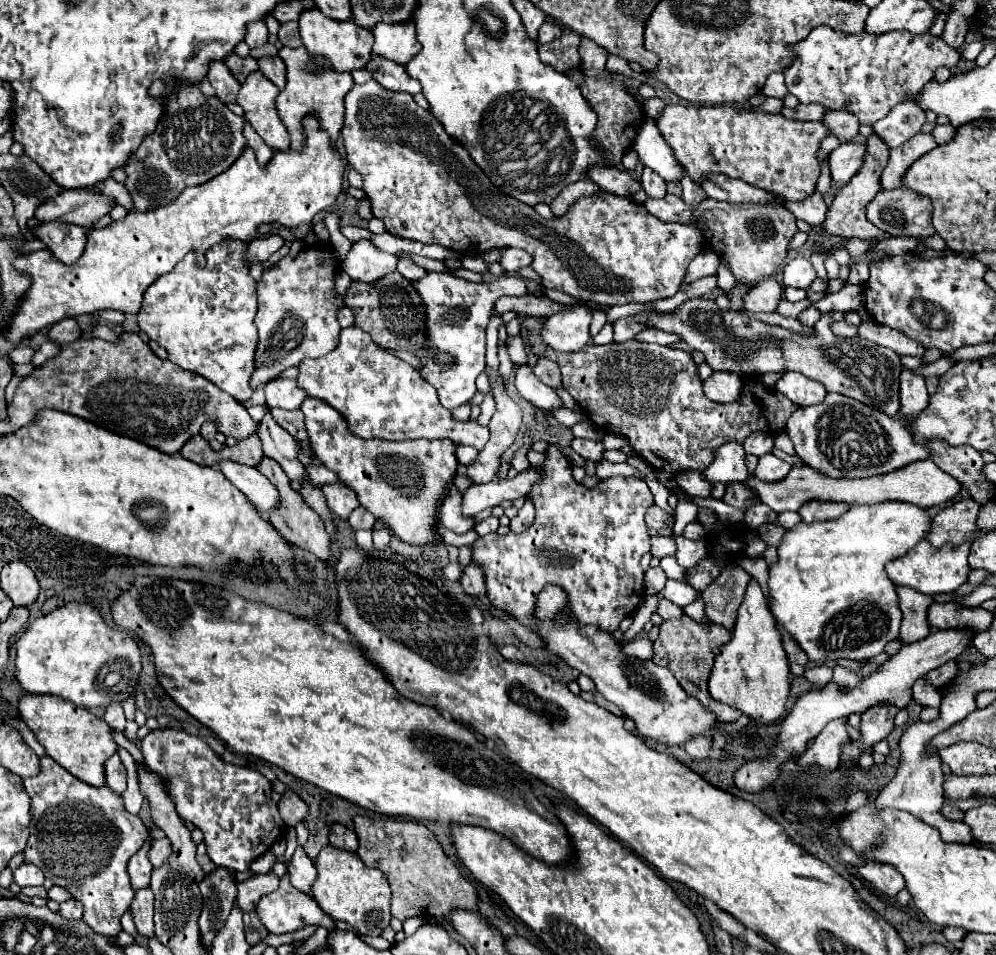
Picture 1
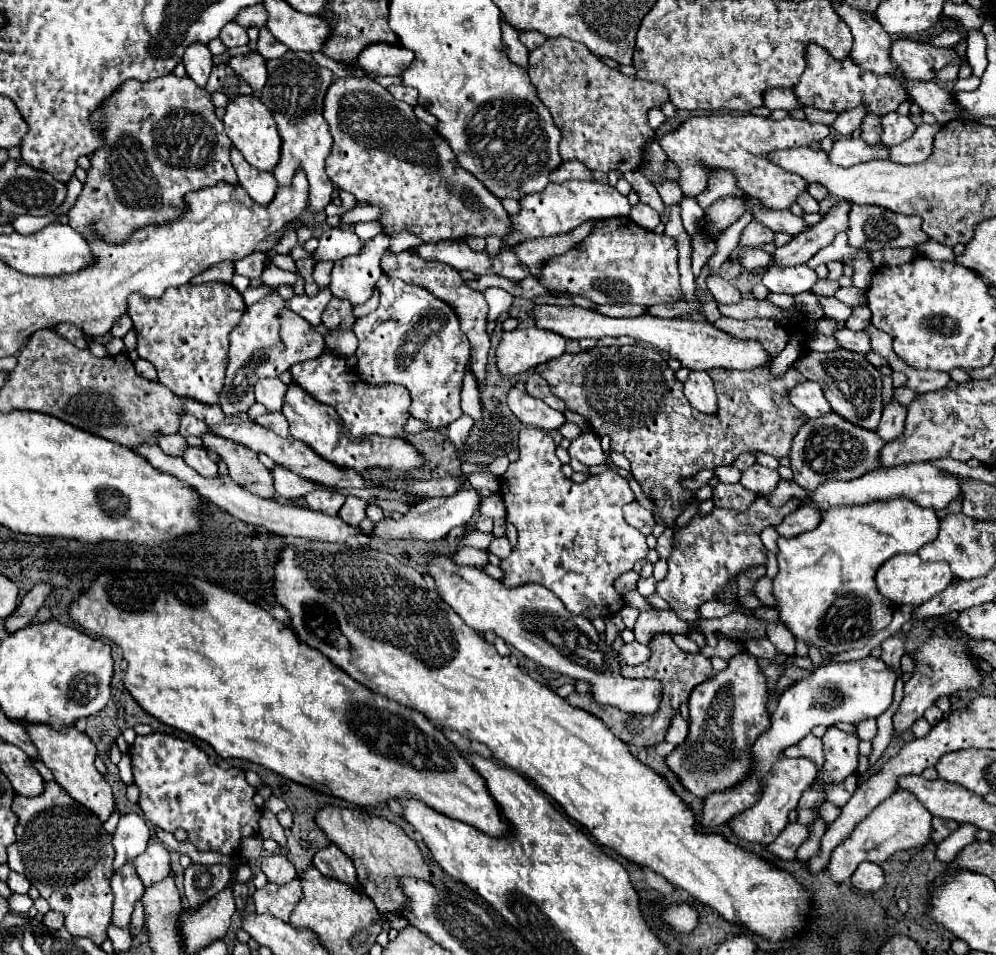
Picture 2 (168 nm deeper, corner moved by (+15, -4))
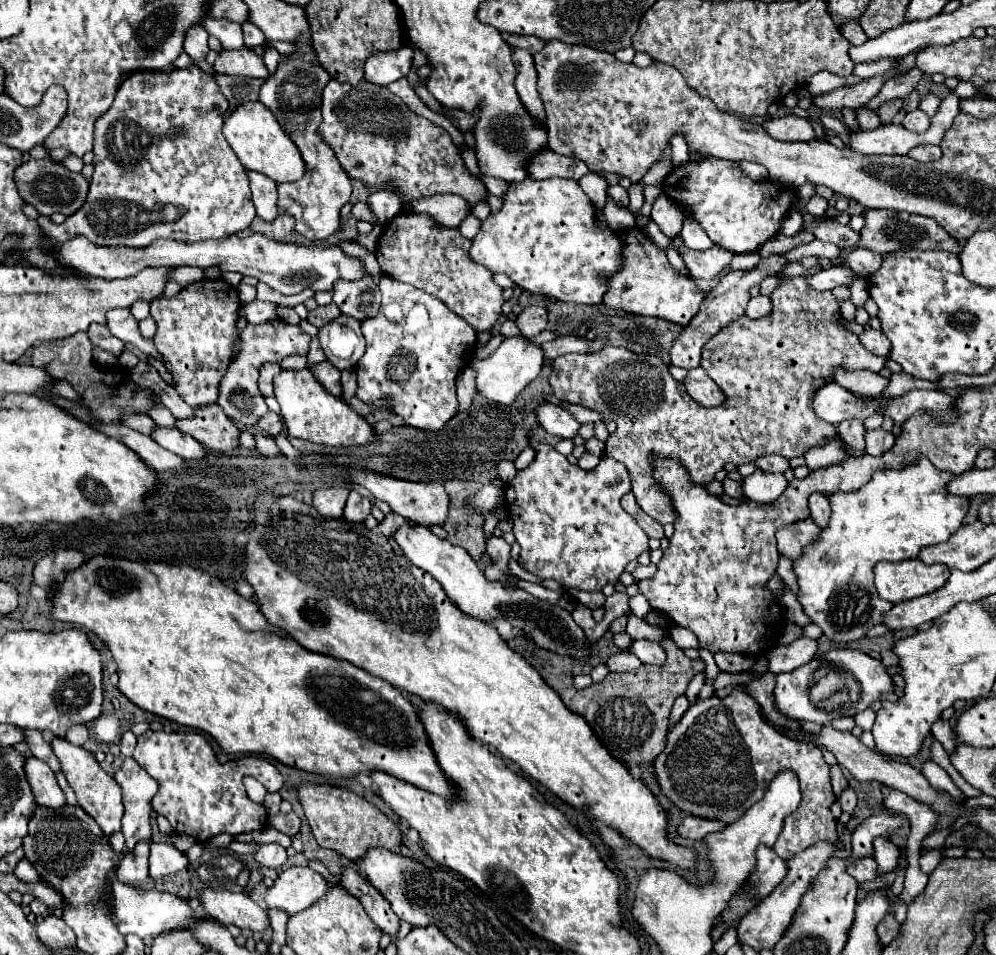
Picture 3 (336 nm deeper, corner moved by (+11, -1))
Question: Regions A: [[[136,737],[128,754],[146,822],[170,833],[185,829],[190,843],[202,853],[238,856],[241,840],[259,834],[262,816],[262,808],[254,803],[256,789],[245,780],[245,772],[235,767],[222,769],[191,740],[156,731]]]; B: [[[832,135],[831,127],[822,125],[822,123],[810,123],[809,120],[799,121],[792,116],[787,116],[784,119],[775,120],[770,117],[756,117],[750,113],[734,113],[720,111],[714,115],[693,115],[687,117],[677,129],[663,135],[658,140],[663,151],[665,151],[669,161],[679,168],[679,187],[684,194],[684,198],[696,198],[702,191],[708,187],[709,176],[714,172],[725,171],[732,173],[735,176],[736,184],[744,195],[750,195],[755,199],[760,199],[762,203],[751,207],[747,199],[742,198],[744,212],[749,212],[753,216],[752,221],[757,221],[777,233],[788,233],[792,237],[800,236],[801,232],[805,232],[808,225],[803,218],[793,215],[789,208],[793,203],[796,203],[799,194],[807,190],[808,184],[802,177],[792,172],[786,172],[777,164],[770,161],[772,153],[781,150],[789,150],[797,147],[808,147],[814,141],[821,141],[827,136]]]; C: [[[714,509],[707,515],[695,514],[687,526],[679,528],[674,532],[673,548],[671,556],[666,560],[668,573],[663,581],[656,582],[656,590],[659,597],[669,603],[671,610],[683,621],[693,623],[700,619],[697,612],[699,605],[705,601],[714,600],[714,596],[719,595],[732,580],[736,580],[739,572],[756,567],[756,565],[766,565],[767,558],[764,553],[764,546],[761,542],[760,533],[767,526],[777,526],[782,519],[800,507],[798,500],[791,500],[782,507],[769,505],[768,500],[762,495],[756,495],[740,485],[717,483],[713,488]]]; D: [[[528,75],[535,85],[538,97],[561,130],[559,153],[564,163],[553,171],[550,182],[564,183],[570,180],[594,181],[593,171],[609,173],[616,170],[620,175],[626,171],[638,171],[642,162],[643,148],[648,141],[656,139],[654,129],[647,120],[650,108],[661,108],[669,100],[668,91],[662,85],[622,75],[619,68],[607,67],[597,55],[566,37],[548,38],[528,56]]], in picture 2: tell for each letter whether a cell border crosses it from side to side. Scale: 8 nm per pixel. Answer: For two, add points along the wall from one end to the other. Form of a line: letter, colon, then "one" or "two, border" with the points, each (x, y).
A: one
B: two, border (762, 201), (770, 208), (788, 209)
C: two, border (757, 495), (753, 502), (741, 511), (722, 507), (715, 508)
D: two, border (564, 161), (570, 159), (580, 160), (592, 171)

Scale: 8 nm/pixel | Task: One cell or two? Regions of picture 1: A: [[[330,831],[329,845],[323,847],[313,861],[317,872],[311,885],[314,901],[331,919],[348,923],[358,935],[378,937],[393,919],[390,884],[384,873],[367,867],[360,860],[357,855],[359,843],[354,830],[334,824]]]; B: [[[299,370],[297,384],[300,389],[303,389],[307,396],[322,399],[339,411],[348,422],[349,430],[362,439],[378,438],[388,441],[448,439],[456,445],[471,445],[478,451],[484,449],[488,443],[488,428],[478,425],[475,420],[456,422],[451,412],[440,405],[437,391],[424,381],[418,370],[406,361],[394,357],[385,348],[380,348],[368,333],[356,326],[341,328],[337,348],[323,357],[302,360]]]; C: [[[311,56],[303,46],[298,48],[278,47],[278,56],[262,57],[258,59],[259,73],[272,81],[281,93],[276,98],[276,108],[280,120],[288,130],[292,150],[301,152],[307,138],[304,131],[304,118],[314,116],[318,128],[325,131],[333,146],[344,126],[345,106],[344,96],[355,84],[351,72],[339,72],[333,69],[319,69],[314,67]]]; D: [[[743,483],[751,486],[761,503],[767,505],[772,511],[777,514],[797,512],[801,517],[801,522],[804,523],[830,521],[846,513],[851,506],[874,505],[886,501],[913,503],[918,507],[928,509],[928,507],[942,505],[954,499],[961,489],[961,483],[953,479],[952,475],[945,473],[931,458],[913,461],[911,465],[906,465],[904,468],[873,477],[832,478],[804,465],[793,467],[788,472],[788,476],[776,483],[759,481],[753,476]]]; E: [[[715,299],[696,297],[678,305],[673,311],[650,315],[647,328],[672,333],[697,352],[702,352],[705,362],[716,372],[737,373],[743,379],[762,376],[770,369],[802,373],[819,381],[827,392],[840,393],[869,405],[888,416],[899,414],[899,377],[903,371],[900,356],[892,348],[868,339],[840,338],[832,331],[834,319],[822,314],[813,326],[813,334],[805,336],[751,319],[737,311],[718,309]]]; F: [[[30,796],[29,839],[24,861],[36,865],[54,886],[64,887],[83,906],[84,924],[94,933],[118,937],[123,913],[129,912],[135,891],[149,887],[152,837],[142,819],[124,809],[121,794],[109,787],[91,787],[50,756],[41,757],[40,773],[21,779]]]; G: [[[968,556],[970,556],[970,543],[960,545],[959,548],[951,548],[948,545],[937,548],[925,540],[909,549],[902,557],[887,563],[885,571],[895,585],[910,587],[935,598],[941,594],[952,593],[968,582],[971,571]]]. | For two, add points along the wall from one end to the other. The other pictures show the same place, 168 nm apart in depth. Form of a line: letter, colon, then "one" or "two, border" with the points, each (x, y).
A: two, border (329, 845), (331, 844), (356, 854)
B: one
C: two, border (278, 55), (285, 64), (286, 80), (285, 85), (280, 89)
D: two, border (851, 505), (842, 501), (810, 500), (797, 512)
E: one
F: two, border (148, 835), (127, 861), (126, 872), (130, 879), (131, 889), (134, 892)
G: one

